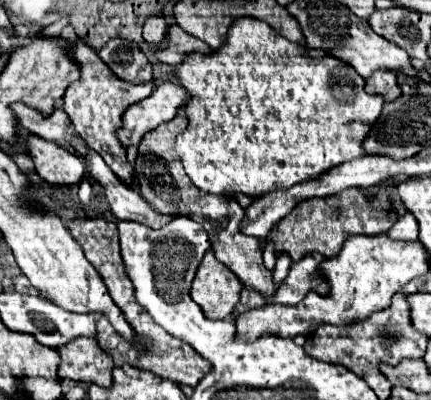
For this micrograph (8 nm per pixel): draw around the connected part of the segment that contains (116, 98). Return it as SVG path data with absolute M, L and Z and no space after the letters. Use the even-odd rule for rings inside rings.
M75 41L73 43L73 57L77 57L77 65L81 65L81 77L79 81L75 81L73 85L69 85L69 89L65 91L63 97L63 109L75 129L75 135L81 137L89 149L97 151L105 163L109 165L109 169L127 185L131 187L135 183L135 175L131 165L127 163L127 149L121 145L121 141L117 139L117 129L123 125L121 117L125 113L125 109L145 97L151 95L153 91L153 83L147 85L131 85L125 83L121 79L117 79L111 69L99 59L99 55L89 49L85 43Z

